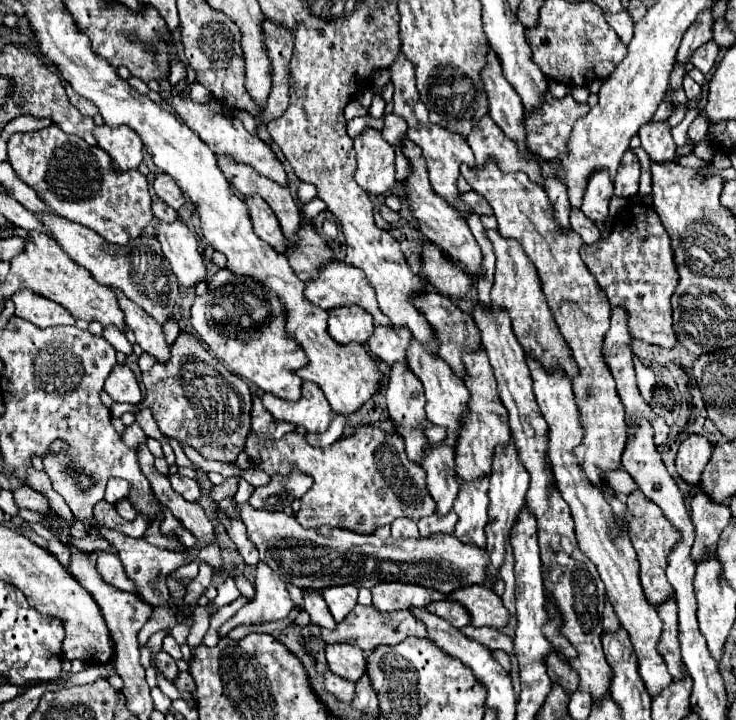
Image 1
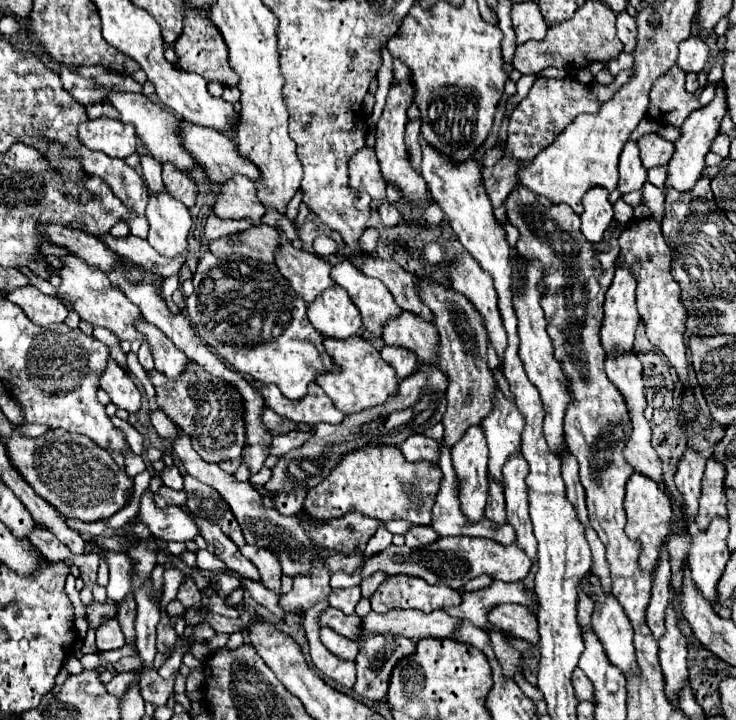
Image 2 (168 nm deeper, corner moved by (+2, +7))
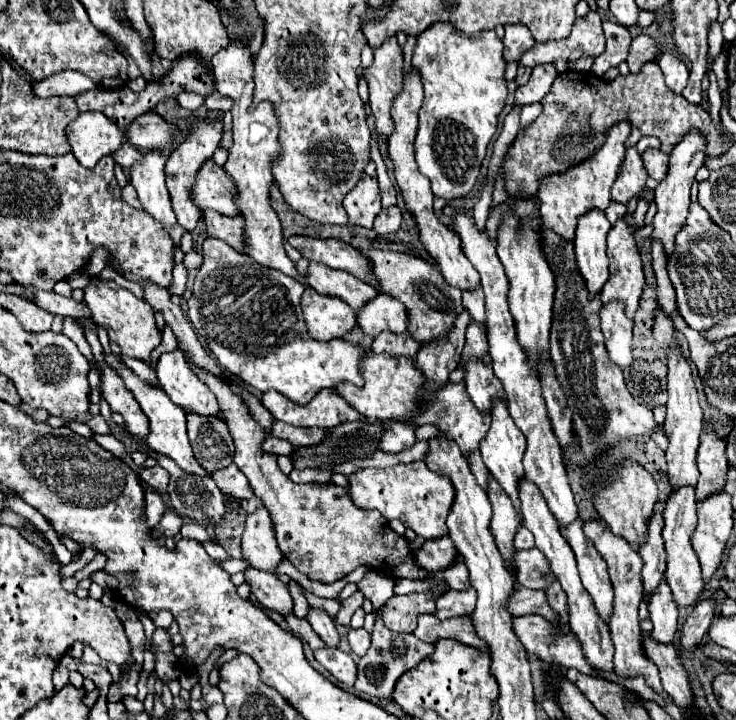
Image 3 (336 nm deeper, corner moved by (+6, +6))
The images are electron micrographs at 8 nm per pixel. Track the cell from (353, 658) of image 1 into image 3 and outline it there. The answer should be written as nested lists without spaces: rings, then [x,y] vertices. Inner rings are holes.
[[[311,609],[311,613],[307,615],[313,631],[323,639],[323,643],[327,647],[337,647],[339,645],[339,633],[335,629],[335,621],[321,609]]]

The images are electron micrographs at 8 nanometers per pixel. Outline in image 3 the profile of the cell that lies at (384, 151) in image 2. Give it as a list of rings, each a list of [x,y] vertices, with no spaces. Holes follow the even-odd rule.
[[[389,39],[383,47],[375,49],[375,61],[367,69],[365,79],[369,85],[369,103],[375,115],[375,129],[387,141],[393,133],[391,107],[403,87],[403,53],[397,39]]]

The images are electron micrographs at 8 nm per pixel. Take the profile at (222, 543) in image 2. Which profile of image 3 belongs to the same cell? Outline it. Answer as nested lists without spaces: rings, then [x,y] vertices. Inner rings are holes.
[[[247,567],[245,571],[245,581],[251,587],[251,595],[267,609],[273,609],[281,615],[287,615],[293,609],[293,599],[287,591],[287,585],[283,585],[277,575],[273,573],[263,573],[255,567]]]

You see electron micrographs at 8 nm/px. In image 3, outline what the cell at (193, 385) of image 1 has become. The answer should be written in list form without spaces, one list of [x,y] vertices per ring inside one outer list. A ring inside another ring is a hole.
[[[187,413],[187,425],[207,425],[207,445],[193,441],[195,459],[209,471],[223,469],[233,463],[233,439],[229,435],[227,421],[223,417],[197,417],[197,413]]]

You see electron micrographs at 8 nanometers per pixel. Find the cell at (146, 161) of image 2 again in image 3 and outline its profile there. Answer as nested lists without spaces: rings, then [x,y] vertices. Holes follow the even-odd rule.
[[[121,145],[121,149],[117,149],[117,153],[113,153],[115,161],[119,165],[125,165],[125,167],[133,167],[137,161],[141,161],[143,157],[143,151],[141,149],[133,149],[133,145]]]

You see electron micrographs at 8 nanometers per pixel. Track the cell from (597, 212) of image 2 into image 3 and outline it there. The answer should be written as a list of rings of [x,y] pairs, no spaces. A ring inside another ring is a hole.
[[[591,209],[589,213],[577,219],[575,233],[575,255],[581,275],[587,281],[589,295],[593,297],[609,279],[609,261],[607,261],[607,245],[605,237],[611,229],[605,213],[599,209]]]

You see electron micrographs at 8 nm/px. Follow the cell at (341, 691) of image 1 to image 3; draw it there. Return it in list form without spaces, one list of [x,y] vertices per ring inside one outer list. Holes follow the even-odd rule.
[[[315,649],[313,651],[315,659],[343,685],[353,687],[355,677],[357,677],[357,667],[351,655],[339,651],[339,649]]]

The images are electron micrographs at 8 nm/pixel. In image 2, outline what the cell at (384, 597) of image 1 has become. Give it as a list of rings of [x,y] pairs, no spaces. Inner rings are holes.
[[[407,574],[391,576],[371,596],[371,610],[381,614],[395,608],[417,608],[421,612],[433,612],[457,604],[461,604],[461,590],[455,590],[447,584],[431,586],[425,584],[425,580]]]

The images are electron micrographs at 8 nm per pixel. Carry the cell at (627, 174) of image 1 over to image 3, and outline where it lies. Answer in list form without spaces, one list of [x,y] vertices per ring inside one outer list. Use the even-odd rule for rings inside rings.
[[[629,147],[621,163],[619,177],[611,189],[613,201],[627,203],[631,197],[635,197],[641,191],[641,185],[645,185],[645,181],[647,181],[647,173],[645,173],[641,155],[637,153],[637,147]]]

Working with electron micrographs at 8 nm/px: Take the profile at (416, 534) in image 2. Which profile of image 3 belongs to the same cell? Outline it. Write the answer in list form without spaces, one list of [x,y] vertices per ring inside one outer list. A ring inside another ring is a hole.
[[[447,535],[439,539],[427,539],[423,547],[415,553],[417,565],[421,565],[427,571],[447,569],[449,565],[453,565],[453,557],[457,557],[457,549]]]

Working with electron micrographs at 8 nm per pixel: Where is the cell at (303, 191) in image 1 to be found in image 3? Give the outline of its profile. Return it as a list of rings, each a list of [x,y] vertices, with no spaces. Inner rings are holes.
[[[293,235],[287,241],[295,249],[299,249],[303,257],[307,257],[309,261],[323,263],[333,269],[343,269],[355,277],[361,277],[361,281],[377,289],[377,277],[373,277],[373,265],[369,265],[369,259],[363,257],[363,253],[351,247],[349,243],[339,239],[313,239],[299,235]]]

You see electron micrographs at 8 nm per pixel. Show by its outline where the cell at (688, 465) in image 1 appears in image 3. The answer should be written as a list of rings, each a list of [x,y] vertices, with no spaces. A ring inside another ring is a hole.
[[[685,485],[681,489],[675,489],[665,505],[665,527],[663,527],[663,539],[665,539],[665,551],[667,551],[667,571],[665,571],[665,581],[671,587],[673,599],[679,607],[691,607],[701,591],[703,591],[703,581],[701,581],[701,569],[697,555],[693,553],[691,547],[691,535],[693,529],[697,527],[697,511],[695,511],[697,499],[695,499],[695,489],[691,485]]]

